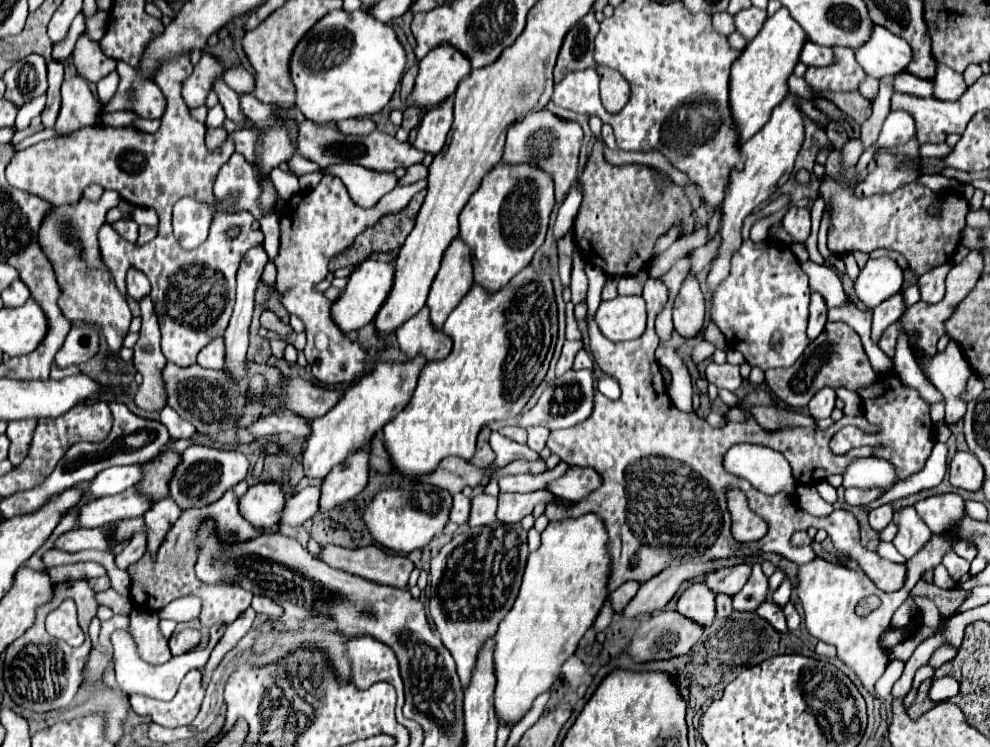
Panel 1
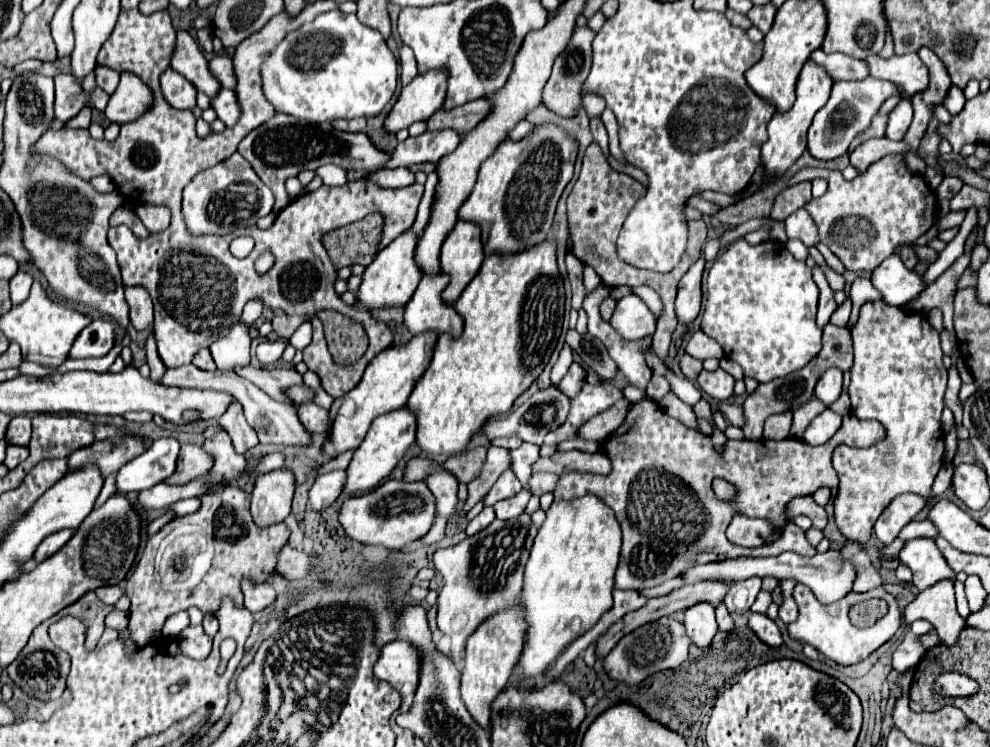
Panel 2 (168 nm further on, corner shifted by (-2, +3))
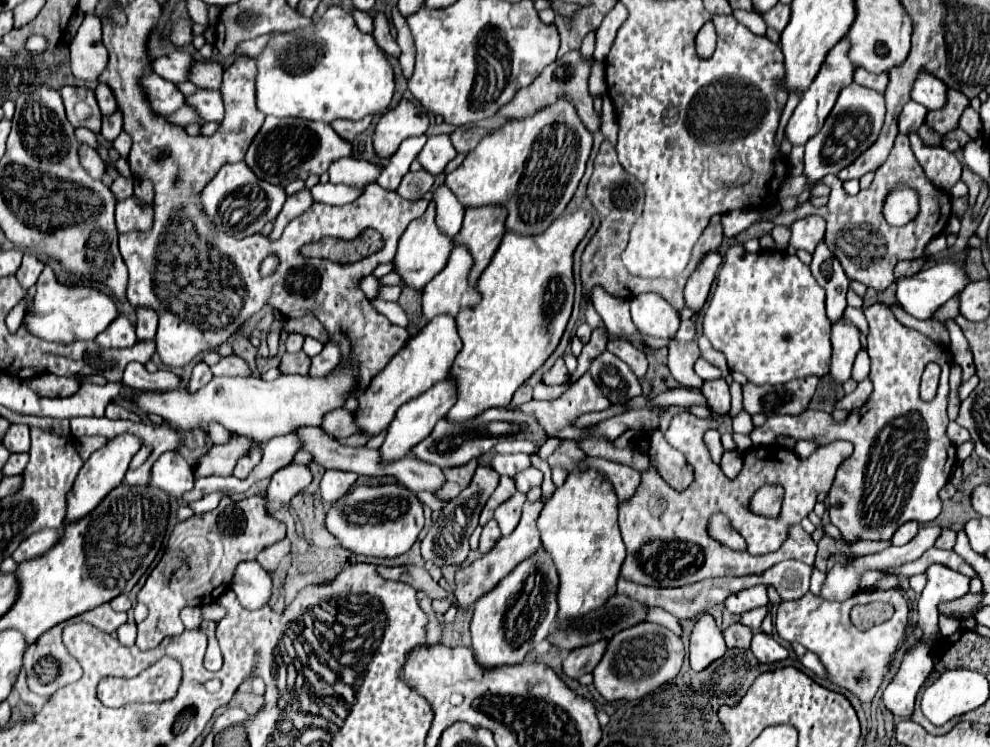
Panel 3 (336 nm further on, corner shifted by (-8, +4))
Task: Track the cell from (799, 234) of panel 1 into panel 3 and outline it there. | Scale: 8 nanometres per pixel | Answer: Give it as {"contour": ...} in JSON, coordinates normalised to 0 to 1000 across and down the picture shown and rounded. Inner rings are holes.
{"contour":[[[819,288],[813,293],[807,293],[799,301],[799,323],[797,328],[803,333],[813,333],[821,339],[823,328],[831,320],[833,315],[833,296],[827,288]]]}

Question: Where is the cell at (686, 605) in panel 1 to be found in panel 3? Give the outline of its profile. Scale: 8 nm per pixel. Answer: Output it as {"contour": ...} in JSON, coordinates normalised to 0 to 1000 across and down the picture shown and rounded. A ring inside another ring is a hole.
{"contour":[[[710,823],[704,829],[700,850],[698,850],[698,866],[696,866],[696,888],[700,898],[710,898],[720,885],[728,882],[732,877],[734,866],[730,858],[728,845],[724,842],[718,823]]]}

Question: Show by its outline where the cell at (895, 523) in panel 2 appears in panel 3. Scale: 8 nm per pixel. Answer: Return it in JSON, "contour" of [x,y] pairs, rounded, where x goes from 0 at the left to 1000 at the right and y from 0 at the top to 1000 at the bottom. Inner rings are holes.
{"contour":[[[918,697],[918,700],[910,703],[910,705],[906,708],[906,714],[902,716],[900,727],[902,727],[902,730],[914,730],[916,724],[920,724],[920,722],[924,719],[926,708],[928,708],[928,703],[924,703],[924,697]]]}

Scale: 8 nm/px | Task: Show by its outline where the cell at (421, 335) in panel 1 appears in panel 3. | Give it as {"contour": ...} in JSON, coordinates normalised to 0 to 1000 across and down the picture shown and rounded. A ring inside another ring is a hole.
{"contour":[[[460,328],[449,360],[439,368],[427,387],[427,422],[431,427],[437,427],[441,422],[460,424],[466,414],[478,411],[486,403],[484,390],[472,376],[474,363],[476,339]]]}

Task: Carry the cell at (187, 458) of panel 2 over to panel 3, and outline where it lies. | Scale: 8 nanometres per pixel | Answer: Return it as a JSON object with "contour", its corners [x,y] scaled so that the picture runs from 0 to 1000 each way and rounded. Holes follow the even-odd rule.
{"contour":[[[235,582],[231,593],[217,596],[205,609],[205,614],[199,622],[199,636],[197,639],[209,639],[209,636],[229,639],[229,636],[233,636],[239,617],[243,612],[247,612],[256,598],[258,598],[258,590],[254,590],[252,585]]]}

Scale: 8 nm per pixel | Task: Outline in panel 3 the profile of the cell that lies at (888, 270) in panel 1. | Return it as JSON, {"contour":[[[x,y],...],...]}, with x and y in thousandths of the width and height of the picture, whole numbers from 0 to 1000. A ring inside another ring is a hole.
{"contour":[[[946,352],[940,360],[932,360],[922,371],[914,371],[914,373],[906,376],[906,400],[908,400],[908,408],[914,414],[914,419],[918,419],[926,427],[940,427],[940,422],[953,406],[957,406],[963,395],[973,390],[979,382],[979,376],[981,373],[973,357],[969,357],[965,352]]]}

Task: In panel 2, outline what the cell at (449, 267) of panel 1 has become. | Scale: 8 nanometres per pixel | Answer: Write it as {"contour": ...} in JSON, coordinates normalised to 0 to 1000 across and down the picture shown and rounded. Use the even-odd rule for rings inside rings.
{"contour":[[[464,295],[445,329],[445,367],[454,372],[447,404],[458,407],[470,383],[480,372],[490,348],[486,308],[482,300]]]}

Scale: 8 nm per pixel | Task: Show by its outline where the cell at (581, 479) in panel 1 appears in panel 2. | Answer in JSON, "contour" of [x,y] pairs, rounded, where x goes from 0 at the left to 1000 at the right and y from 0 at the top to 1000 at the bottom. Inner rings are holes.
{"contour":[[[542,632],[542,635],[536,637],[534,651],[536,651],[536,659],[538,659],[540,664],[548,664],[548,661],[553,661],[553,659],[559,659],[561,651],[563,651],[563,645],[565,645],[565,637],[563,637],[563,635]]]}

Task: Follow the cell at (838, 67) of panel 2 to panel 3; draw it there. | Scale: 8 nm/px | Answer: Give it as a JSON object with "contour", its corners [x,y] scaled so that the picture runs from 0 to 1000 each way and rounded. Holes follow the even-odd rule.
{"contour":[[[866,92],[866,98],[864,98],[864,111],[872,114],[872,116],[876,116],[876,119],[888,122],[888,124],[894,124],[896,108],[898,108],[898,100],[896,100],[896,98],[884,100],[884,98],[876,98],[874,92]]]}

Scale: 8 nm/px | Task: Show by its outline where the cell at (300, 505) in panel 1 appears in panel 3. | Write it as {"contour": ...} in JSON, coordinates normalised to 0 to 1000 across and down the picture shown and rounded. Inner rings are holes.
{"contour":[[[328,631],[326,641],[324,641],[324,665],[330,673],[340,671],[342,665],[346,665],[361,644],[361,633],[353,633],[353,631]]]}

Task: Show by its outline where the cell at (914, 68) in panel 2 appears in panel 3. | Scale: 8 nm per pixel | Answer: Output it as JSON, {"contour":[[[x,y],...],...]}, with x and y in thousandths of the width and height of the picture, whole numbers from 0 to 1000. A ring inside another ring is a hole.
{"contour":[[[928,98],[922,122],[920,122],[920,133],[924,138],[930,138],[932,143],[940,146],[953,146],[953,138],[957,135],[957,114],[953,114],[953,108],[948,108],[946,103],[938,100],[938,98]]]}

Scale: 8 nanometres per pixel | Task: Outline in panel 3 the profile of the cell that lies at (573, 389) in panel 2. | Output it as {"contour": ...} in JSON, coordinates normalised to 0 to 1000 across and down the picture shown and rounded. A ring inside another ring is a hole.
{"contour":[[[544,513],[540,521],[538,521],[538,534],[546,534],[546,537],[559,537],[563,534],[575,515],[563,515],[563,518],[555,518],[555,515],[548,515]]]}

